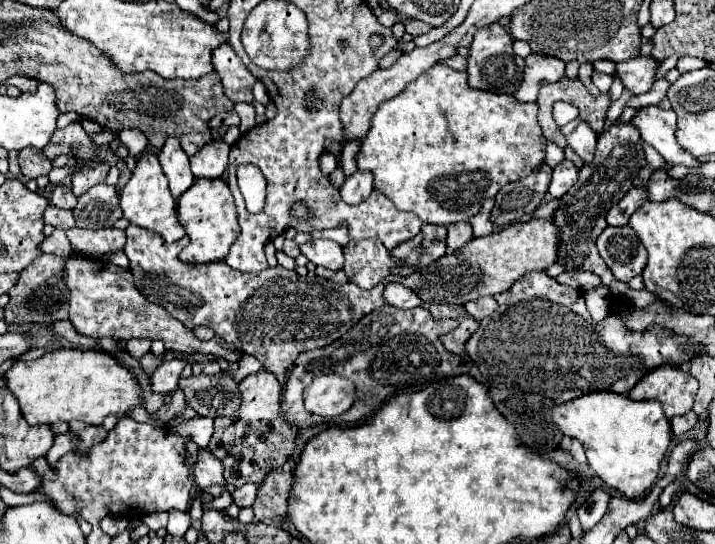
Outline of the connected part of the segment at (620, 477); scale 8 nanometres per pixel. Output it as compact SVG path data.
M598 391L598 393L588 393L588 395L582 395L578 399L572 399L564 405L558 405L552 411L552 419L564 435L576 437L584 445L588 465L594 469L594 473L608 487L624 493L628 499L642 499L646 495L646 491L652 487L652 483L658 477L660 463L662 463L664 455L668 453L668 447L670 447L670 441L672 441L670 421L666 419L666 415L664 415L660 403L656 403L656 399L632 401L626 395L622 397L622 395L616 395L616 393Z

